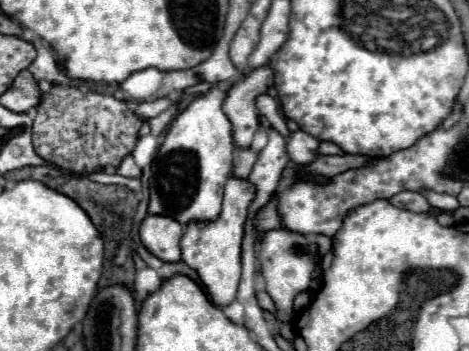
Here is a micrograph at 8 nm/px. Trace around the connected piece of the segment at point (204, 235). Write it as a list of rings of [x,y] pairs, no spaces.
[[[230,177],[224,187],[224,199],[222,199],[222,213],[216,221],[202,221],[202,223],[190,223],[184,227],[180,249],[182,249],[182,261],[192,267],[198,273],[198,279],[202,281],[210,301],[218,307],[226,307],[234,301],[240,281],[240,245],[244,235],[244,223],[248,219],[248,205],[254,197],[254,185]]]

